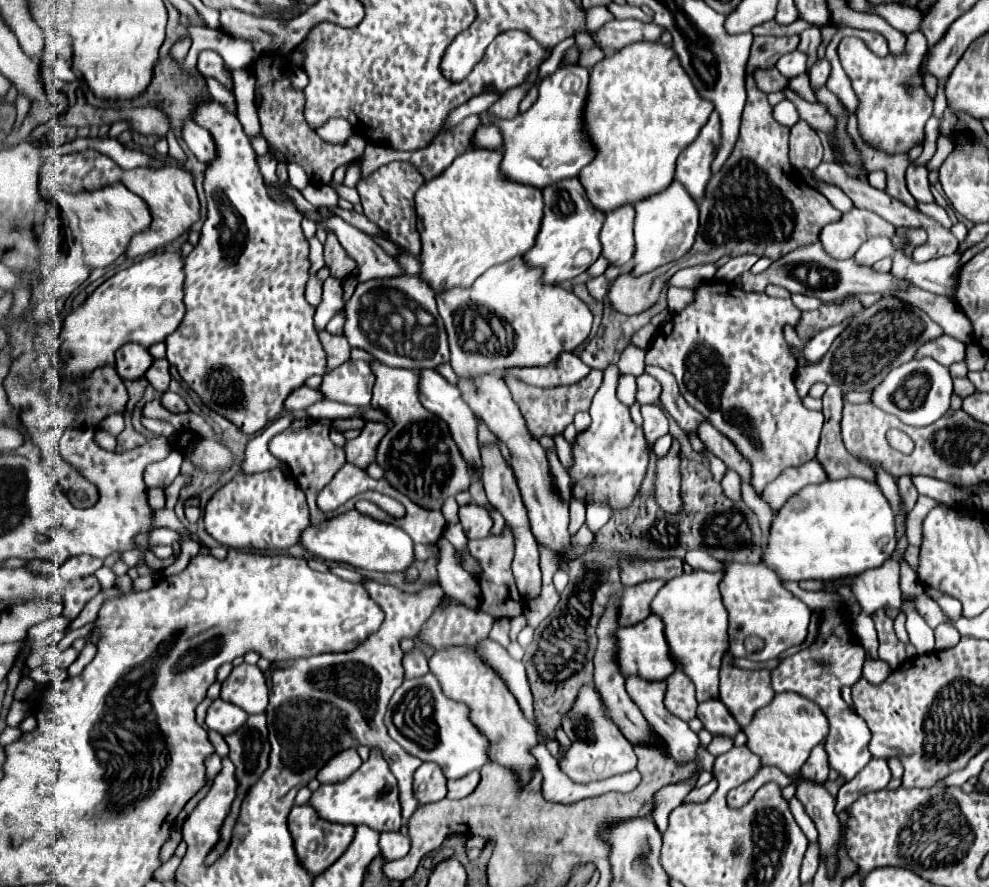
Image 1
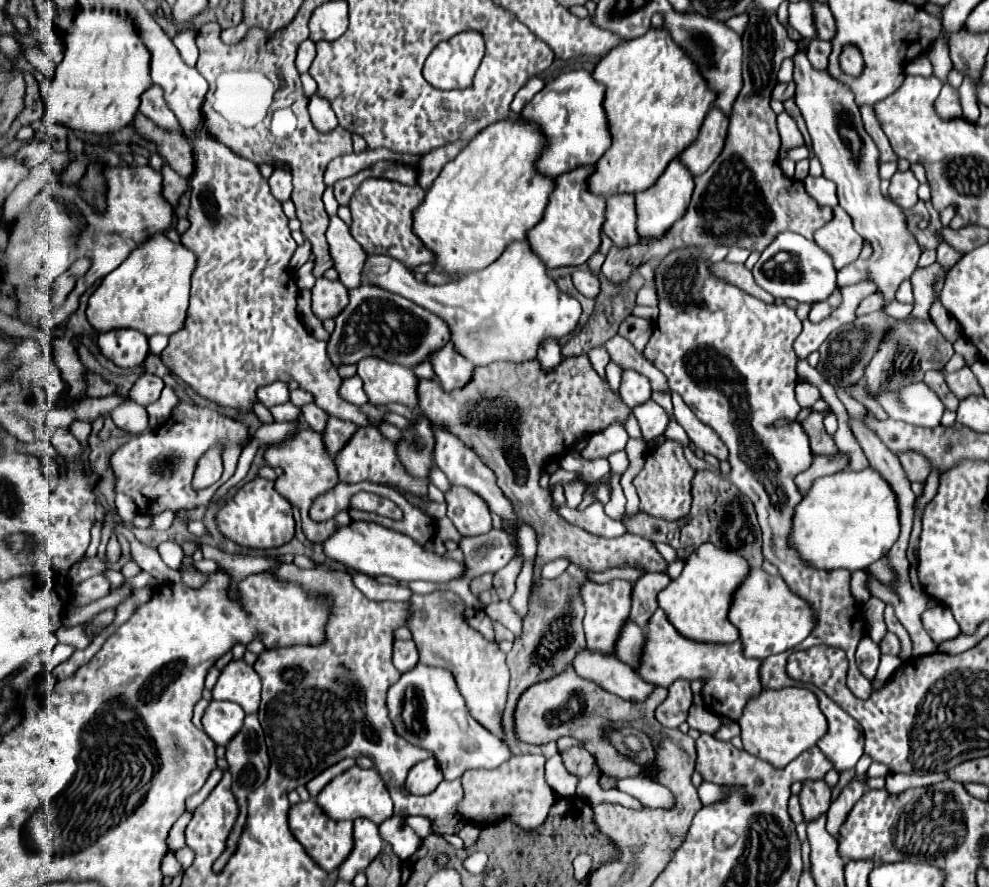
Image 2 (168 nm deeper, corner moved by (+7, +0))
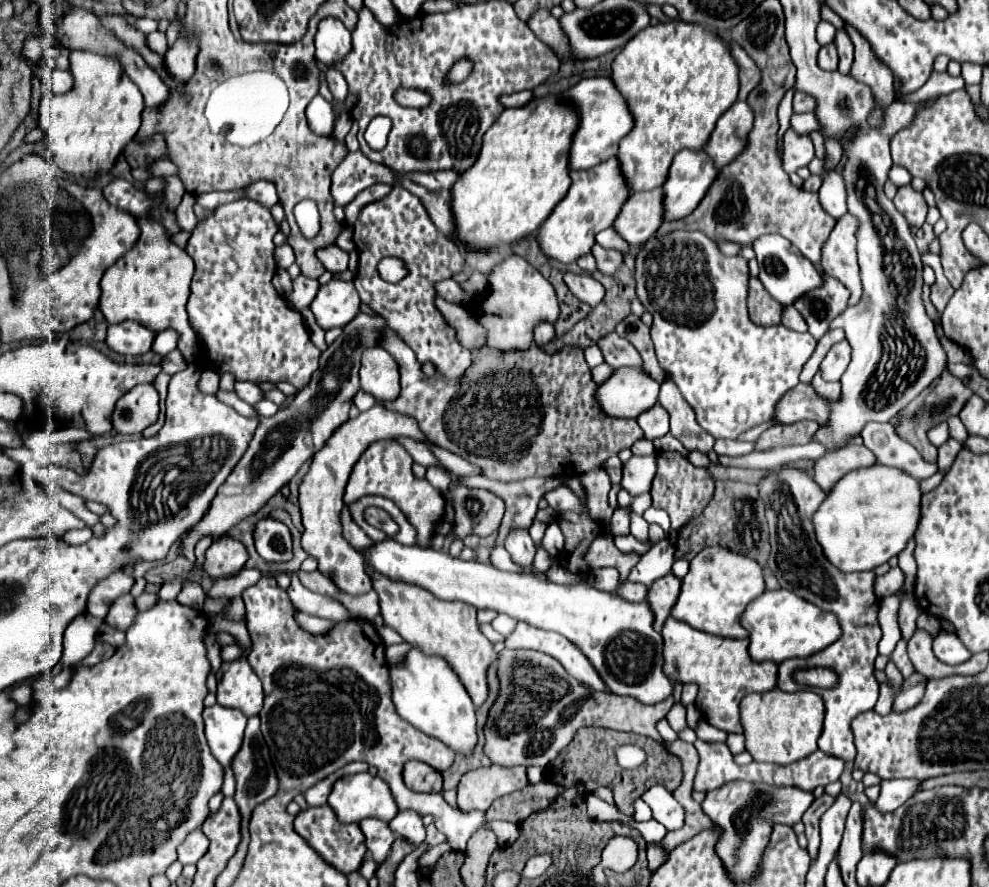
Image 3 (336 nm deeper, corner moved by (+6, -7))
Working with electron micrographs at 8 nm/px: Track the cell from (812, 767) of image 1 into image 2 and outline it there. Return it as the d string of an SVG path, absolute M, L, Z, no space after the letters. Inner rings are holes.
M806 780L800 792L800 806L804 814L804 822L816 820L826 814L832 802L832 788L824 780Z

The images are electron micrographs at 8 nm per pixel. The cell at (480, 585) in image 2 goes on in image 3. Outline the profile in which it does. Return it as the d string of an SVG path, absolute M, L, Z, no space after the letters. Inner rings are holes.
M367 569L367 573L371 575L373 589L379 595L381 617L385 625L393 627L409 645L417 647L421 653L447 659L451 669L465 685L469 697L473 699L475 709L479 709L489 697L487 669L497 661L497 653L493 651L491 641L479 631L479 623L475 617L477 609L471 607L469 603L437 599L421 587L413 587L407 583L393 583L383 575L375 575L371 569Z

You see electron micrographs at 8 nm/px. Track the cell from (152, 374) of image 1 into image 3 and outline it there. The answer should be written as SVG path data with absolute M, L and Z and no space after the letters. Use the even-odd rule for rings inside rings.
M151 383L135 385L127 391L113 411L113 427L117 433L141 433L157 421L159 393Z

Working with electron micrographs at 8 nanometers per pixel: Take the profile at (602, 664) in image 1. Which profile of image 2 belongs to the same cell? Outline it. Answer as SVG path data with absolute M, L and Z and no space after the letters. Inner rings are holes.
M610 580L606 584L582 582L582 584L578 584L578 588L580 588L580 596L584 600L584 606L586 606L584 632L586 632L588 648L610 654L614 650L614 642L618 640L618 632L620 632L622 624L626 622L626 616L630 614L632 584L628 580Z

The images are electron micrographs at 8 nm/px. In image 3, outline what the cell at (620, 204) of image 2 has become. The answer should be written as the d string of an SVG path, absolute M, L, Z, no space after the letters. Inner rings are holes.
M661 189L633 193L623 203L617 219L613 221L613 229L629 245L645 243L663 223L661 221L661 201L663 201Z

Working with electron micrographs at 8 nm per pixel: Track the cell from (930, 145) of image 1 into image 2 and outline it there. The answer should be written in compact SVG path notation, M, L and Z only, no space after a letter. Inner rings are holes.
M949 83L943 84L941 92L934 103L935 110L941 118L953 119L962 116L962 107L958 92Z

